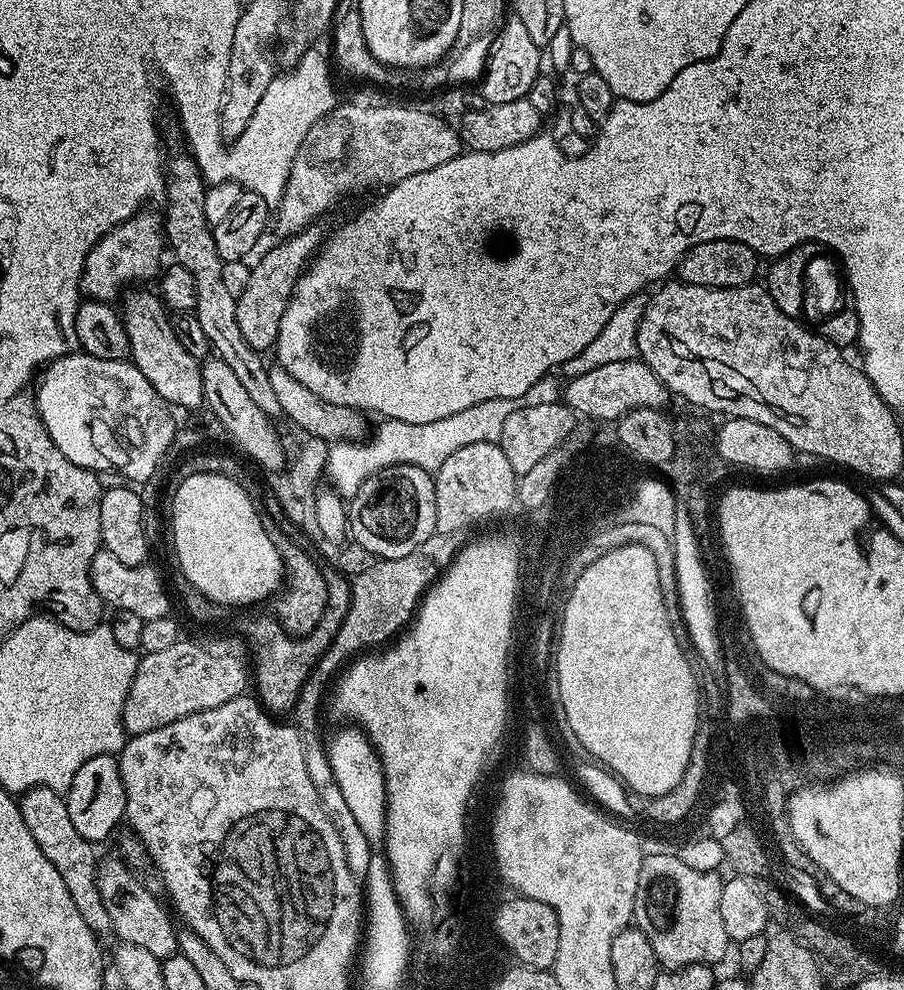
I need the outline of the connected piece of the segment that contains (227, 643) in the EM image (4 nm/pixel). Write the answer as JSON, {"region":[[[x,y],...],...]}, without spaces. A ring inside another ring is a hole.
{"region":[[[182,638],[174,642],[167,650],[158,654],[144,652],[139,657],[140,665],[136,671],[134,682],[130,686],[130,694],[124,703],[124,731],[129,737],[146,734],[150,730],[158,730],[158,726],[170,726],[170,722],[178,722],[178,718],[186,718],[186,714],[194,714],[202,710],[214,710],[222,706],[222,702],[230,702],[234,698],[245,695],[250,684],[250,664],[246,652],[232,640],[188,640]]]}

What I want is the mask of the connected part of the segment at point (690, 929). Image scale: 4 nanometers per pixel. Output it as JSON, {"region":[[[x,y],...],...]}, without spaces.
{"region":[[[656,852],[645,855],[642,866],[638,870],[638,894],[634,898],[634,910],[632,911],[634,917],[635,927],[642,930],[642,934],[646,934],[646,938],[650,938],[650,946],[654,946],[654,954],[656,955],[656,961],[659,962],[661,969],[671,970],[674,968],[685,968],[691,964],[707,964],[709,966],[716,966],[716,963],[723,958],[724,955],[729,955],[730,941],[726,934],[726,925],[722,922],[722,886],[724,880],[722,879],[720,872],[699,872],[693,870],[691,866],[686,866],[681,862],[679,855],[673,854],[672,856],[668,852]]]}

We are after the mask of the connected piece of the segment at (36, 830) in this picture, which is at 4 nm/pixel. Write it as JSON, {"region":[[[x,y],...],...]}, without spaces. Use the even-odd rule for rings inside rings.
{"region":[[[29,788],[19,797],[18,803],[22,810],[22,820],[29,827],[30,834],[34,834],[34,842],[38,842],[38,850],[42,850],[42,854],[50,858],[54,870],[62,874],[62,882],[66,882],[66,890],[70,890],[70,898],[74,898],[74,907],[78,914],[82,914],[86,926],[90,926],[90,930],[97,934],[111,933],[110,913],[106,911],[106,902],[102,902],[102,894],[98,894],[98,855],[92,849],[95,848],[93,841],[82,838],[74,822],[70,822],[67,799],[49,788]]]}

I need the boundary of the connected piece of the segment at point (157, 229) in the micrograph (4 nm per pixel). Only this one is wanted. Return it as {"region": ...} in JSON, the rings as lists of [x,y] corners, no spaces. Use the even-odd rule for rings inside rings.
{"region":[[[141,210],[135,216],[122,222],[118,227],[110,229],[101,240],[97,240],[88,251],[88,258],[82,265],[80,286],[83,295],[90,300],[116,299],[129,286],[139,285],[161,271],[160,255],[166,252],[164,221],[161,213]]]}

